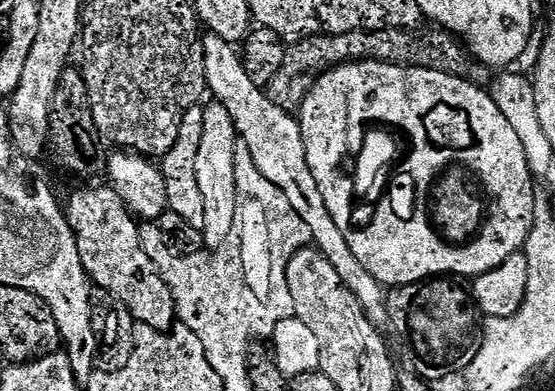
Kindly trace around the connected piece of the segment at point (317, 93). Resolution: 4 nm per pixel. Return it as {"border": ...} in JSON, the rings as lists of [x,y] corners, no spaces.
{"border":[[[354,60],[328,68],[316,80],[298,108],[297,119],[305,142],[309,170],[313,170],[313,178],[317,178],[321,198],[325,198],[325,206],[329,206],[333,222],[337,222],[341,234],[345,234],[349,250],[357,254],[357,262],[361,262],[361,266],[365,266],[365,270],[369,270],[369,274],[373,274],[373,278],[377,278],[381,285],[416,284],[419,280],[432,278],[474,278],[501,266],[505,258],[524,251],[527,241],[531,239],[537,201],[533,186],[535,184],[529,170],[529,162],[525,158],[525,149],[521,146],[521,138],[517,138],[513,126],[509,126],[509,118],[505,118],[505,114],[497,110],[497,102],[493,102],[490,91],[483,89],[482,92],[477,85],[470,84],[467,80],[469,79],[463,76],[411,68],[405,64]]]}

